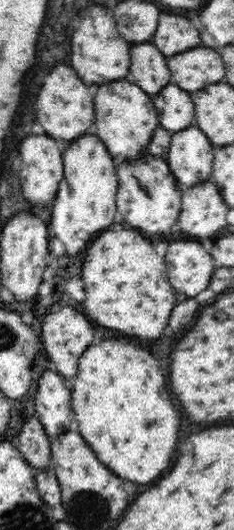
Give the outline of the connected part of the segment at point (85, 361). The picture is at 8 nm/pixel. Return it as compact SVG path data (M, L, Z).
M108 337L102 338L96 345L89 345L80 356L76 375L69 386L75 427L80 430L100 461L112 472L134 483L150 483L158 479L166 469L170 469L180 417L170 399L166 377L160 369L158 359L143 344L128 341L128 337Z

